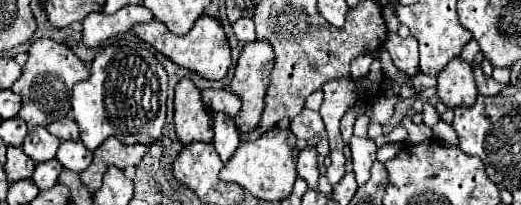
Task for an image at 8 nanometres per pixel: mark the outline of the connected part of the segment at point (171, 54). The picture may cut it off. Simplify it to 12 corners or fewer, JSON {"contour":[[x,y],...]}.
{"contour":[[201,16],[189,34],[163,22],[133,26],[135,34],[175,64],[209,80],[231,66],[221,22]]}

